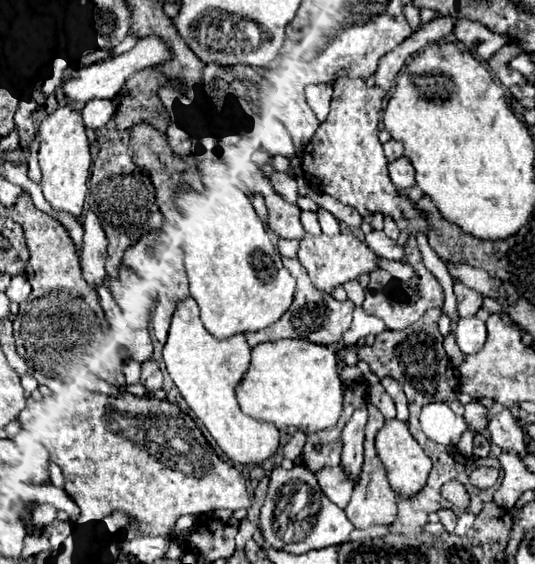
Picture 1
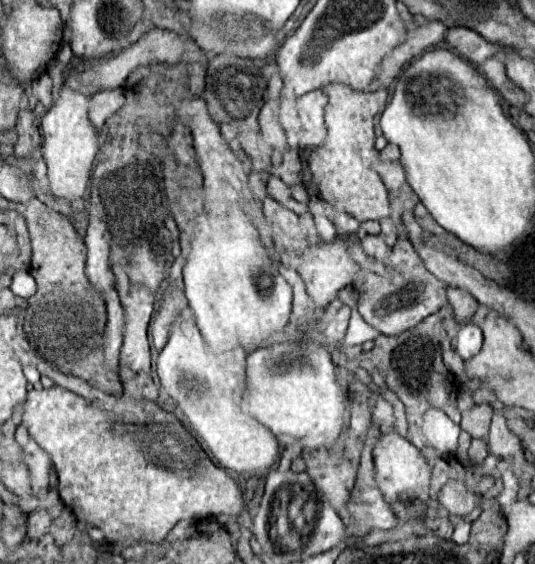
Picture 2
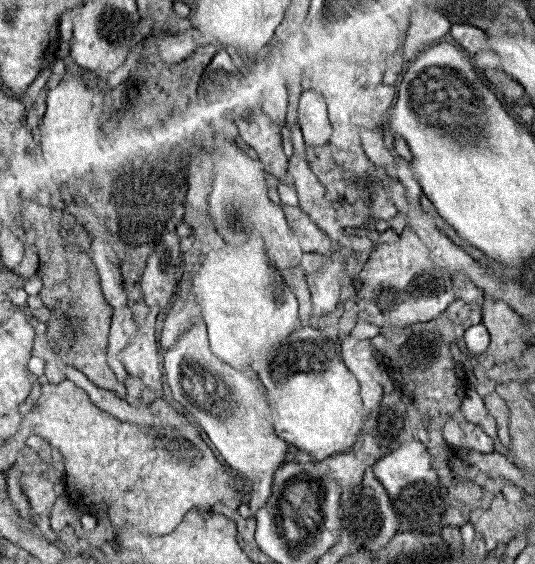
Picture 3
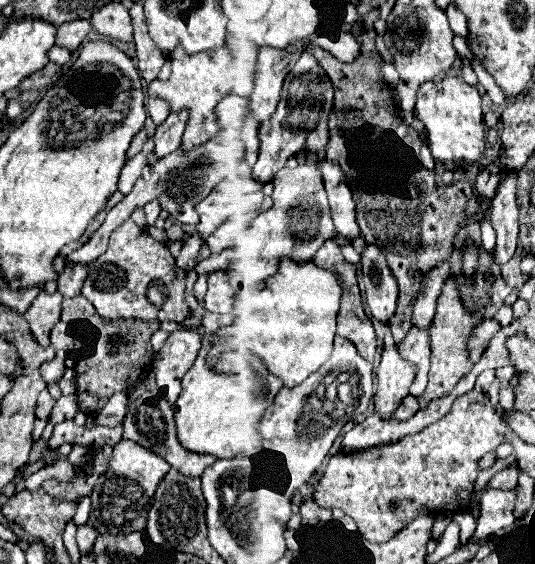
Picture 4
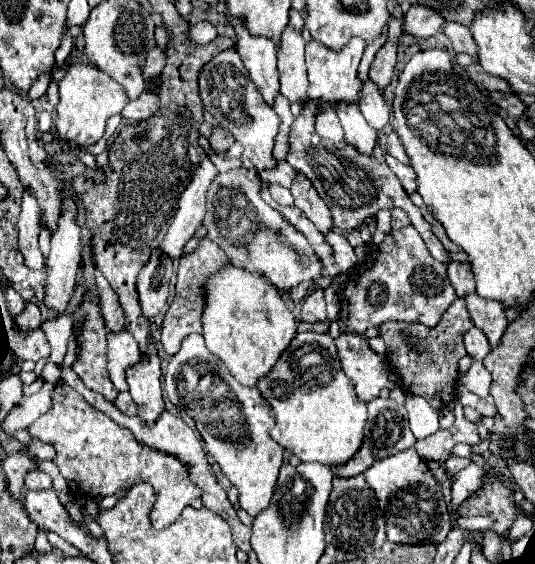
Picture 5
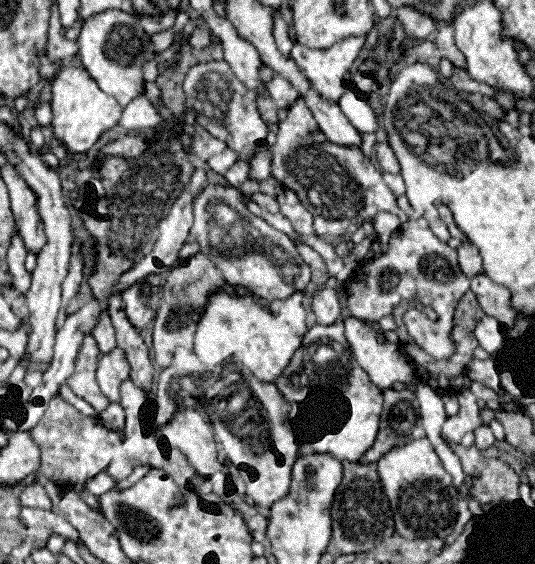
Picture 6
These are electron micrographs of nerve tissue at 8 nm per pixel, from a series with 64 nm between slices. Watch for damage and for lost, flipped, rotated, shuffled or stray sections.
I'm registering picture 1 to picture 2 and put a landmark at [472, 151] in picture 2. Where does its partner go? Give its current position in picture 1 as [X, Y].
[476, 145]

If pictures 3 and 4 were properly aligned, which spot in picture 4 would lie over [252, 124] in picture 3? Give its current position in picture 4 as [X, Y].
[288, 134]

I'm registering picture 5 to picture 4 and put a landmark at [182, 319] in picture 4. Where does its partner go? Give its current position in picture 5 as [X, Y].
[352, 325]

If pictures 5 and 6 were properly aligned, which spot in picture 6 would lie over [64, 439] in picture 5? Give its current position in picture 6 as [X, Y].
[53, 449]

